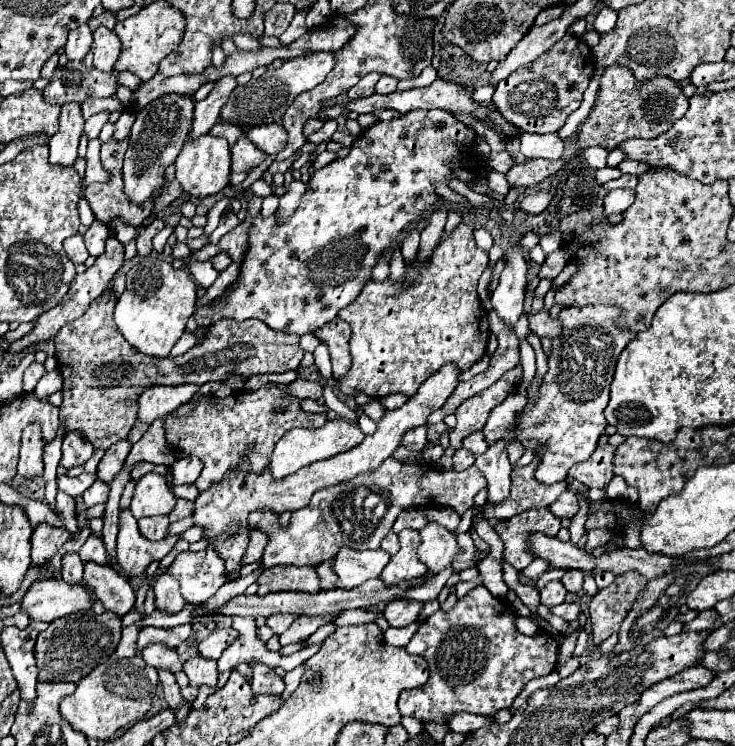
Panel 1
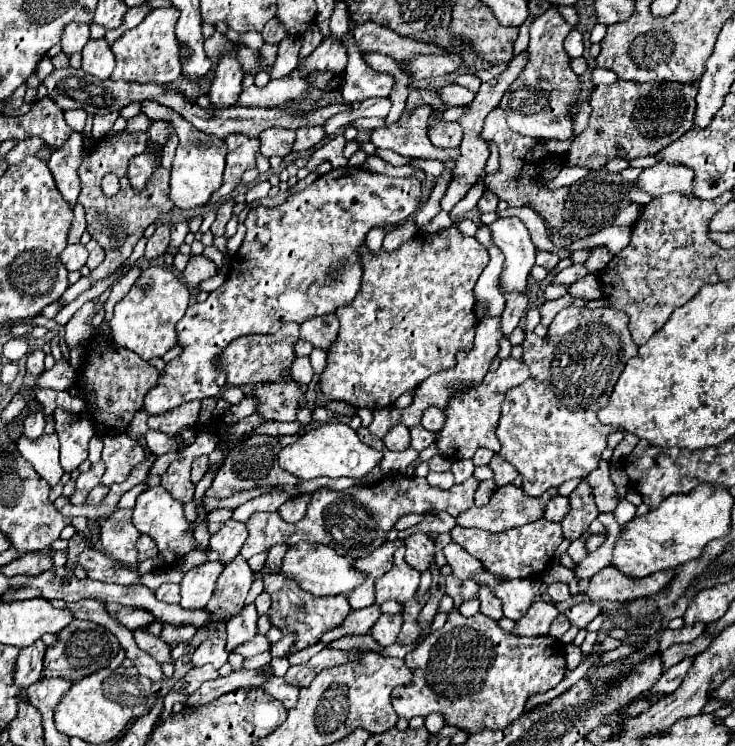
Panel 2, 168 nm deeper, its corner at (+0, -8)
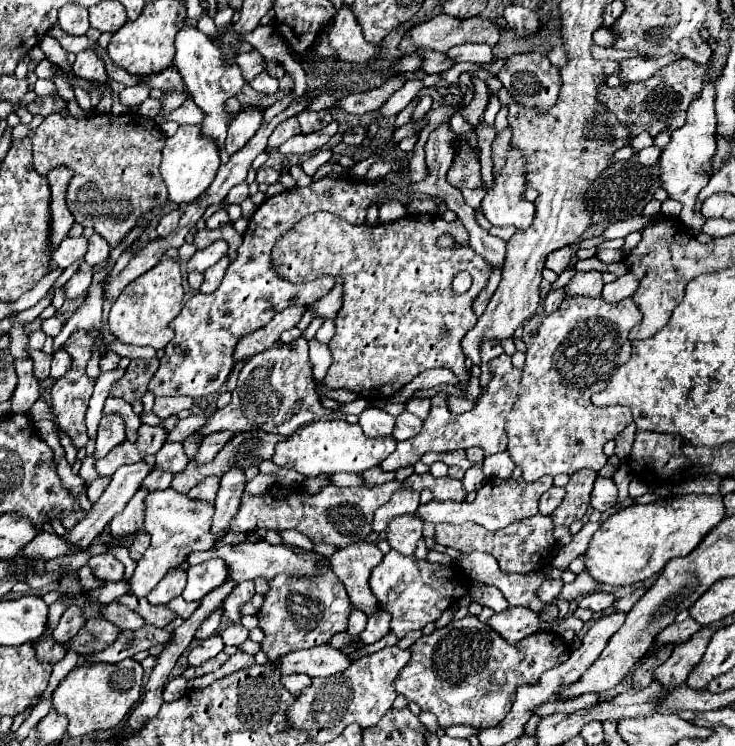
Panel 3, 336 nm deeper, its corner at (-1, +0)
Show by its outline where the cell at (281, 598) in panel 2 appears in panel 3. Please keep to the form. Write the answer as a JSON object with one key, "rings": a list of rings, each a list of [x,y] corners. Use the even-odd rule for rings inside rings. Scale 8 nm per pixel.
{"rings":[[[333,571],[317,577],[315,581],[315,603],[297,603],[297,593],[301,597],[301,579],[289,581],[289,579],[273,579],[269,581],[269,591],[265,593],[265,605],[257,613],[259,627],[265,631],[265,639],[261,643],[261,649],[269,657],[269,661],[297,651],[307,649],[313,645],[323,645],[331,639],[333,633],[345,631],[351,601],[345,591],[345,585],[337,579]]]}

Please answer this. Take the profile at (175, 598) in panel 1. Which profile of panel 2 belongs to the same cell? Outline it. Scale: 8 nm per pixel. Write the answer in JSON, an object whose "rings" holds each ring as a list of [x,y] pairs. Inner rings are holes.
{"rings":[[[164,583],[156,589],[156,599],[164,603],[180,603],[180,585],[176,583]]]}

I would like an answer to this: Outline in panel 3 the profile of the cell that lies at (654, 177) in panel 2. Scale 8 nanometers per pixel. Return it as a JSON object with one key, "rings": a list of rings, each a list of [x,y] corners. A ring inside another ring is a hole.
{"rings":[[[719,77],[713,81],[705,81],[699,97],[689,105],[687,109],[687,121],[681,129],[671,133],[671,143],[663,149],[659,157],[659,173],[662,187],[667,191],[669,197],[682,203],[683,209],[680,218],[683,221],[691,219],[695,213],[695,203],[699,191],[709,181],[709,161],[715,153],[715,85]]]}

